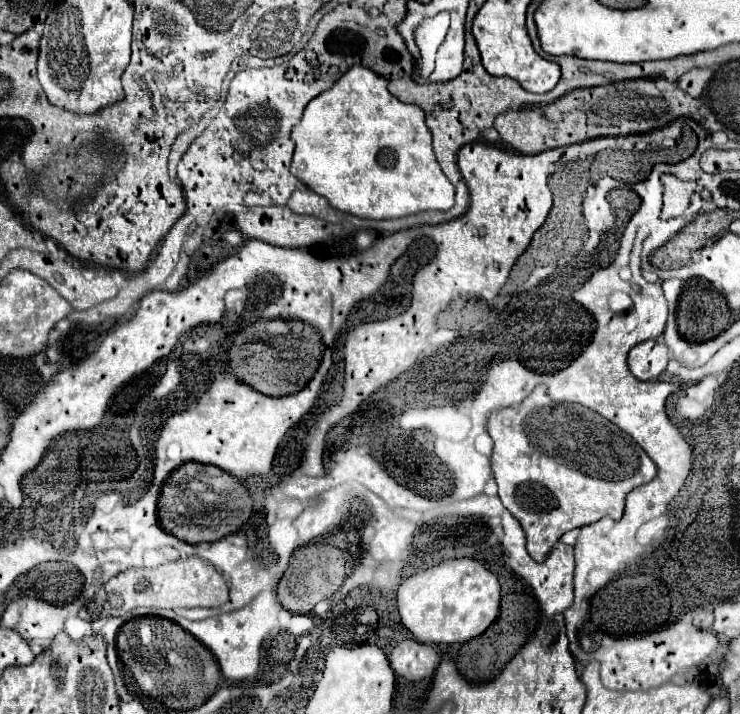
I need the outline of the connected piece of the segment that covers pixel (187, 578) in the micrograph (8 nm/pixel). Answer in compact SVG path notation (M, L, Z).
M186 558L178 562L168 562L156 568L132 568L122 572L120 576L112 578L102 586L94 586L92 583L88 588L96 600L99 616L120 616L132 608L138 606L152 606L152 608L220 608L228 602L228 584L220 576L220 572L202 562L200 558Z

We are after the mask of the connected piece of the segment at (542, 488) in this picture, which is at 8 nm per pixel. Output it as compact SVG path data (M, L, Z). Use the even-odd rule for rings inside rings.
M554 402L554 408L522 408L522 404L514 408L500 408L494 410L488 418L488 434L494 440L490 464L494 480L498 484L498 496L506 510L520 522L522 530L526 532L528 554L536 562L546 560L548 552L564 532L572 528L582 528L604 516L620 520L624 512L626 494L636 486L650 482L656 476L654 462L646 456L646 452L640 446L636 446L626 434L622 434L610 420L580 404ZM584 450L586 458L592 456L592 464L586 464L586 458L574 460L574 454L584 454ZM632 454L636 454L634 462L630 460ZM604 460L612 460L614 464L604 466Z

